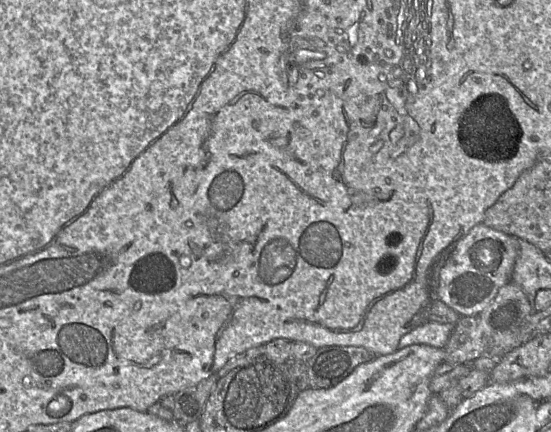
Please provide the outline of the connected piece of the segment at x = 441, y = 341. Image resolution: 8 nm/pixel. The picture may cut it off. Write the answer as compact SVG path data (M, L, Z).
M426 321L410 332L403 335L398 348L402 349L414 344L423 344L437 348L444 348L456 324L441 324Z

